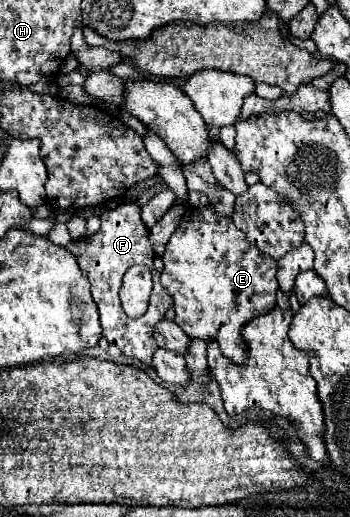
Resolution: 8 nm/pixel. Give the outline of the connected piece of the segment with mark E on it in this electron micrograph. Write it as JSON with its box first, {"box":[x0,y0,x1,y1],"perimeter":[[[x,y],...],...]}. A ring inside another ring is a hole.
{"box":[161,206,277,364],"perimeter":[[[209,206],[191,208],[191,218],[181,220],[179,230],[171,236],[169,244],[165,246],[165,254],[161,256],[165,268],[161,272],[161,284],[169,290],[175,300],[175,322],[189,338],[201,338],[205,342],[213,340],[219,344],[223,356],[229,356],[233,364],[247,362],[247,344],[241,336],[241,330],[253,316],[263,316],[275,308],[275,294],[277,294],[277,262],[265,256],[247,236],[235,228],[233,220],[225,220],[217,216]]]}

